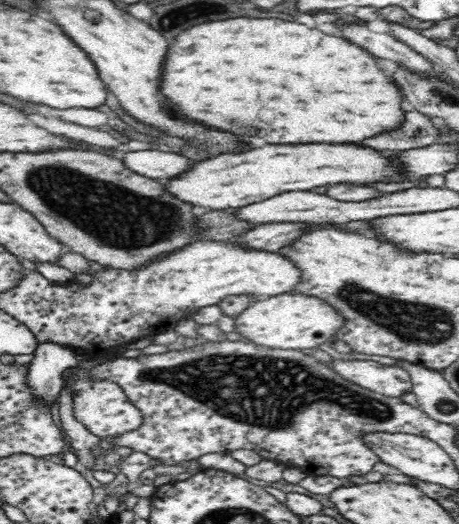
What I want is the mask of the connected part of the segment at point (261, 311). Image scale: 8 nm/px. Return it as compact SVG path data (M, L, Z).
M287 292L258 299L233 317L233 327L243 341L269 349L302 350L331 342L343 327L343 316L331 304L315 296Z

